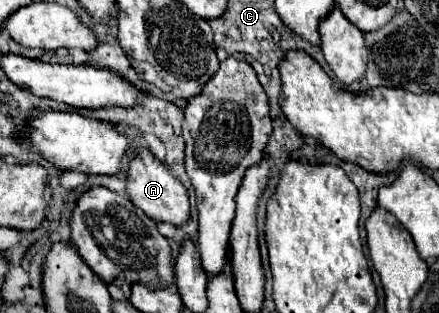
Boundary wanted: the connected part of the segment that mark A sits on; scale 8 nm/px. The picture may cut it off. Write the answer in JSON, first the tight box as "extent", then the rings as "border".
{"extent":[127,149,189,227],"border":[[[139,149],[137,157],[131,161],[129,167],[129,183],[127,193],[131,195],[131,201],[151,219],[165,221],[175,227],[181,227],[189,221],[189,193],[183,187],[183,183],[177,177],[171,177],[171,171],[165,163],[153,157],[149,149]]]}

